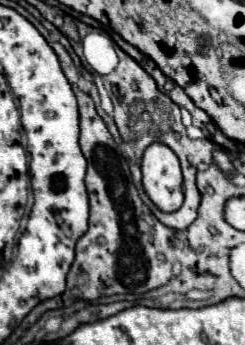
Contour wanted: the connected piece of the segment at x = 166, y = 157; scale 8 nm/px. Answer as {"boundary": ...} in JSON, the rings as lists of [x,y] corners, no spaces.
{"boundary":[[[159,142],[147,146],[143,160],[143,188],[161,212],[175,212],[183,204],[183,176],[175,152]]]}

